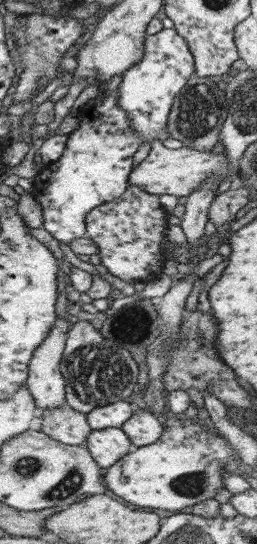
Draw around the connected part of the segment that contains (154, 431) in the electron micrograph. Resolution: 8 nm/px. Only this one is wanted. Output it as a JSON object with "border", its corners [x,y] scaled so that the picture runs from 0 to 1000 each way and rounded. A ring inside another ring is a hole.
{"border":[[[545,743],[463,785],[502,807],[514,824],[572,820],[630,796],[630,768],[580,757]]]}

